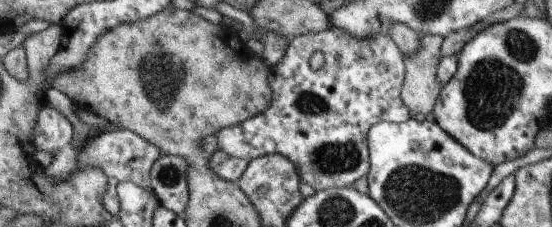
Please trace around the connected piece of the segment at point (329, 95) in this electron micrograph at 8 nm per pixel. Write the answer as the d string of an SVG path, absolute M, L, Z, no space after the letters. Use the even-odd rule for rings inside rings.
M329 26L324 32L296 36L286 43L284 55L268 70L266 82L270 86L268 106L235 126L214 132L216 150L228 158L252 160L260 156L277 154L290 160L299 180L314 191L352 186L368 173L366 132L379 121L400 123L409 120L408 108L400 100L400 88L404 81L404 64L396 44L388 34L376 34L368 40L356 40L340 28ZM315 51L323 54L323 65L311 70L309 60Z

